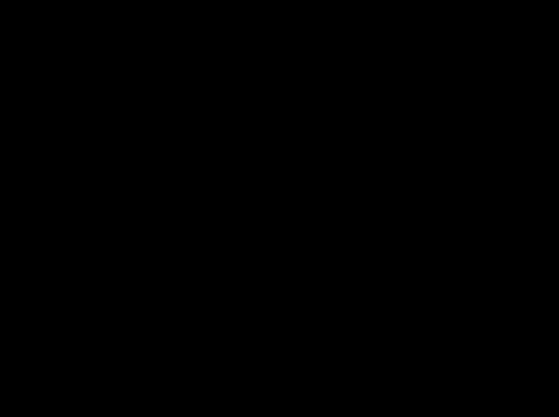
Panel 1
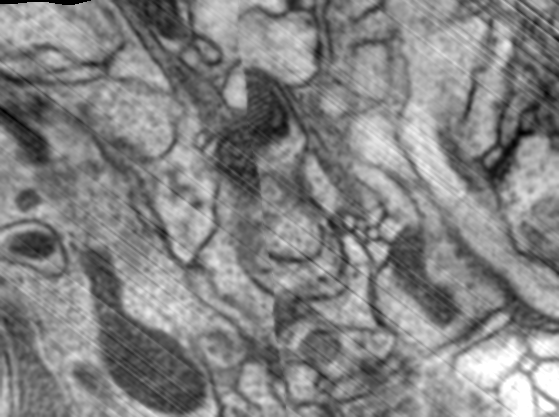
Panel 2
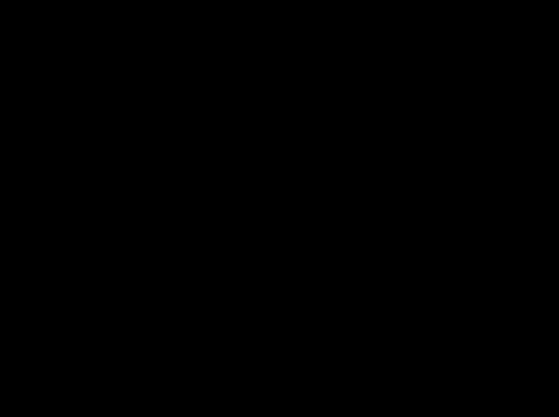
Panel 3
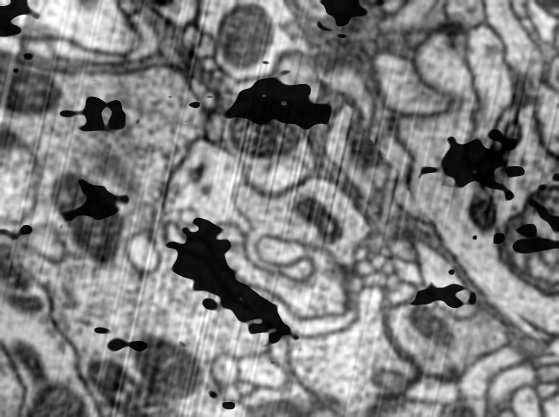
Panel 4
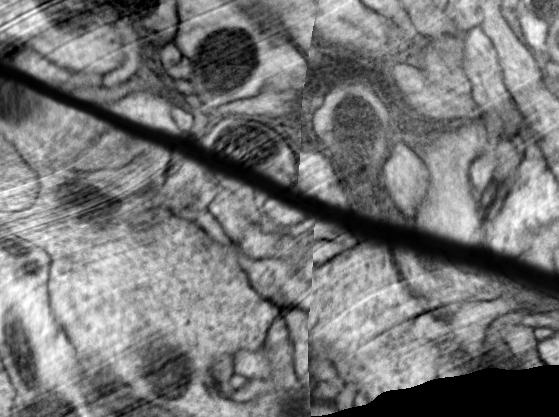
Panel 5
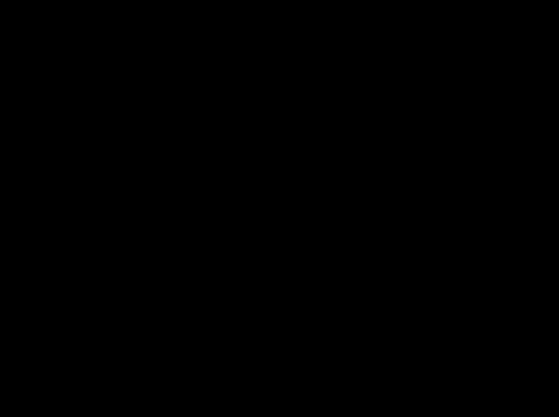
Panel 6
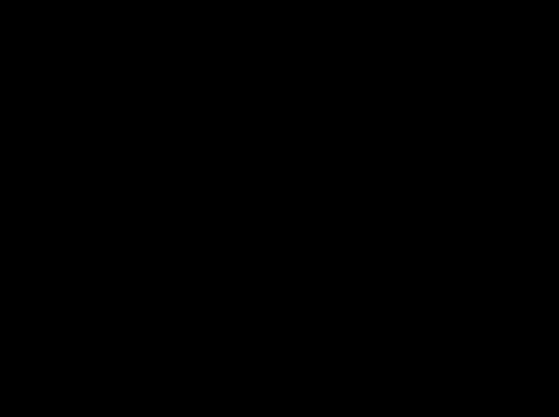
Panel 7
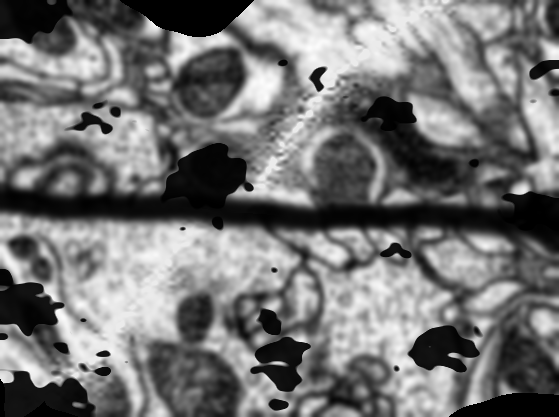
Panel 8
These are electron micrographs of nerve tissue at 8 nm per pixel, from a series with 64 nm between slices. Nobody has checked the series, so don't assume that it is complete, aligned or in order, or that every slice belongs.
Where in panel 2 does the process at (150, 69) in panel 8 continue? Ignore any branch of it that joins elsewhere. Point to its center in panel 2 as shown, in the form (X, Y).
(192, 59)

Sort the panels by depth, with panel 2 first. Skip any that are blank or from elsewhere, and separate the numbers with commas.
2, 4, 5, 8

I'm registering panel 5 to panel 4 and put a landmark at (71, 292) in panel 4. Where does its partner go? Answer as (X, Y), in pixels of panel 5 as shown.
(70, 258)

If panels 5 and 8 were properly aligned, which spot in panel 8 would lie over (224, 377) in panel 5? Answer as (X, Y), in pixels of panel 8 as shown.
(247, 314)

